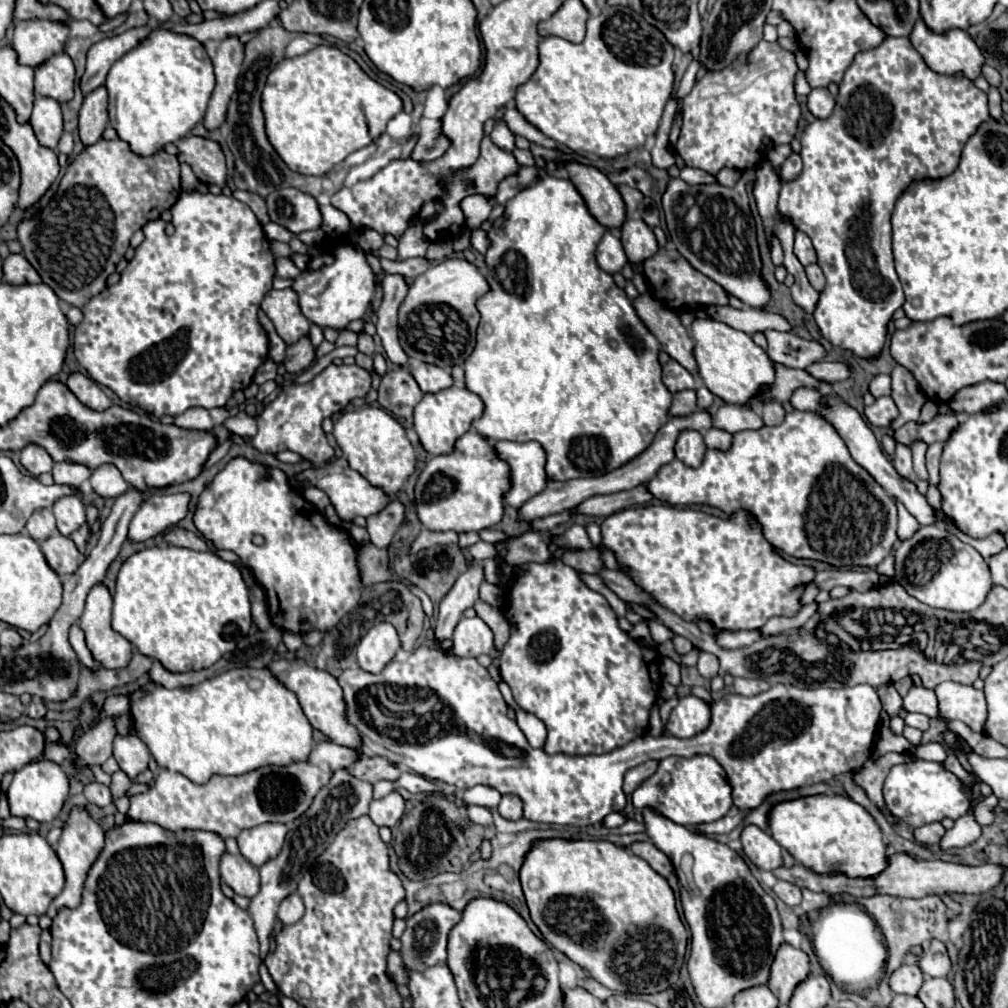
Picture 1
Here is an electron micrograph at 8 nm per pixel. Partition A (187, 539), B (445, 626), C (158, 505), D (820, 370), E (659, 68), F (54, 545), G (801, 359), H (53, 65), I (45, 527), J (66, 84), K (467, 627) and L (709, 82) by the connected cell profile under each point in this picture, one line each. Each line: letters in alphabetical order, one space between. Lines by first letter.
A
B
C
D
E
F
G
H J
I
K
L

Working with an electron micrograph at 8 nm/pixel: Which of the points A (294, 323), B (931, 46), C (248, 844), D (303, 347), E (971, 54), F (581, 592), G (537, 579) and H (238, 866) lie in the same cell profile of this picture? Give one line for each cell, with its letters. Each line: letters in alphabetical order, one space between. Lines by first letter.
A
B E
C
D
F G
H

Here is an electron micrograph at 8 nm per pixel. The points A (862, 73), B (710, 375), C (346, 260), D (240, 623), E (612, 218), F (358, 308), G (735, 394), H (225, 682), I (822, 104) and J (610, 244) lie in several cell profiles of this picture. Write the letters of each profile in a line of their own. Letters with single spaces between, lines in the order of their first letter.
A
B G
C F
D
E
H
I
J

